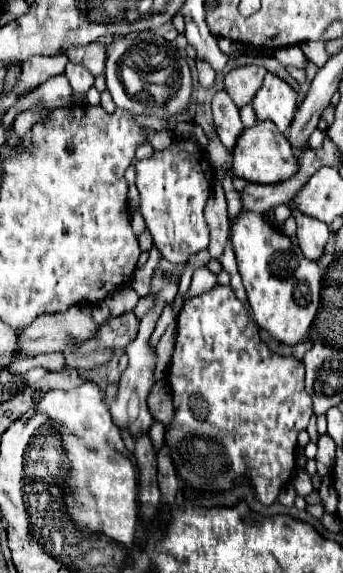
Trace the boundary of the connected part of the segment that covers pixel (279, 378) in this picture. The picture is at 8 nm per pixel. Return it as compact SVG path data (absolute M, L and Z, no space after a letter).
M216 286L206 294L188 298L178 314L178 336L176 336L176 346L174 346L174 354L170 360L170 368L168 368L168 384L172 388L172 396L174 396L174 406L176 406L176 416L172 420L170 426L166 426L166 442L172 448L172 458L174 458L174 466L182 476L182 482L186 486L192 486L194 490L228 490L232 486L232 482L240 476L246 474L250 476L254 488L256 488L256 496L262 504L272 504L278 494L280 488L290 480L294 468L296 468L296 448L298 448L298 434L302 430L306 430L312 412L312 398L304 388L304 366L300 360L292 358L292 356L278 356L274 352L268 350L268 346L260 340L258 336L258 326L248 322L246 310L242 306L242 302L236 298L234 290L230 286Z

